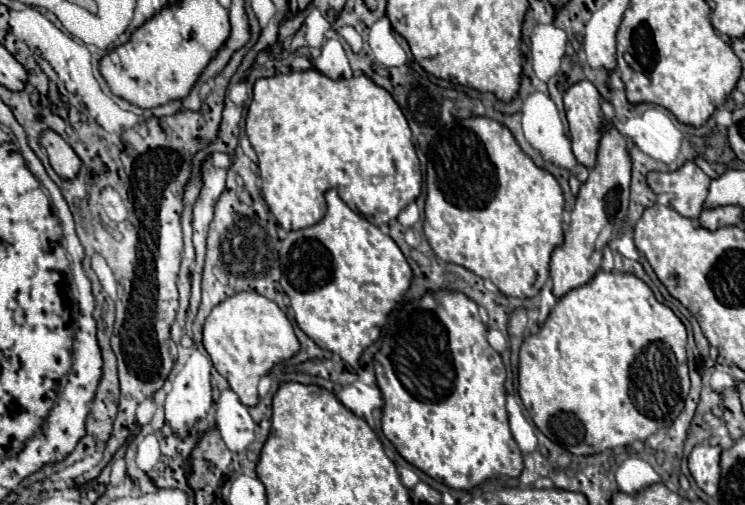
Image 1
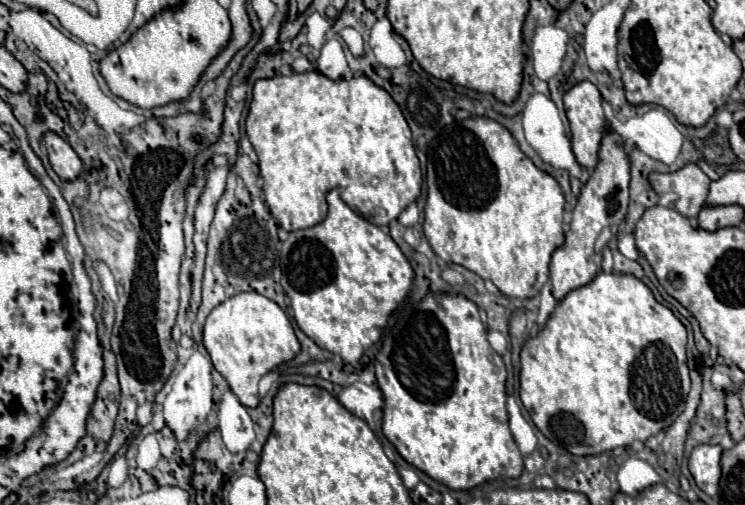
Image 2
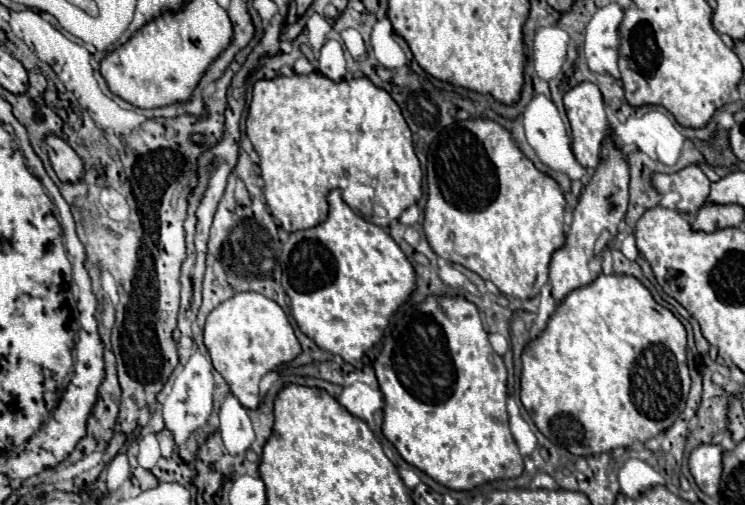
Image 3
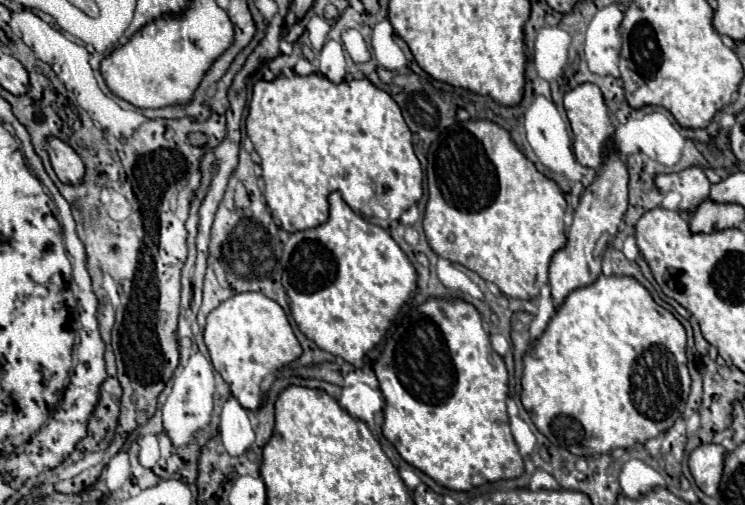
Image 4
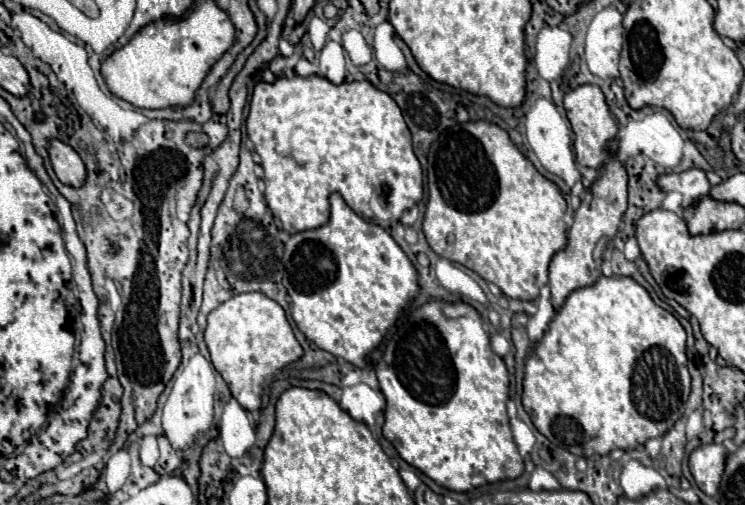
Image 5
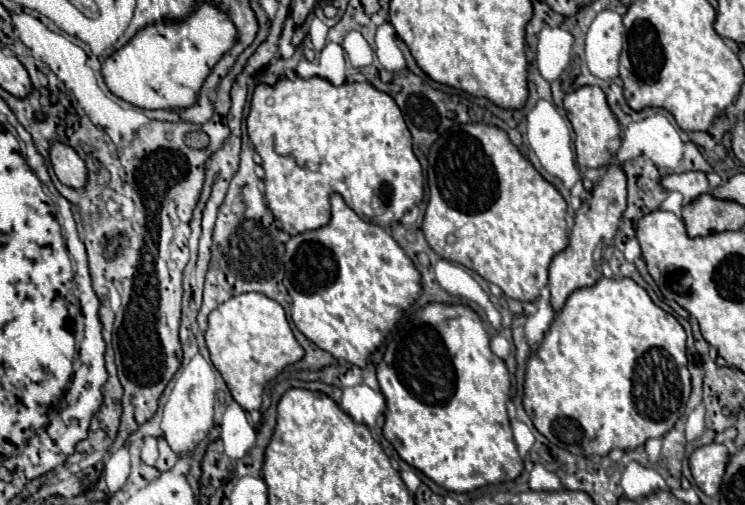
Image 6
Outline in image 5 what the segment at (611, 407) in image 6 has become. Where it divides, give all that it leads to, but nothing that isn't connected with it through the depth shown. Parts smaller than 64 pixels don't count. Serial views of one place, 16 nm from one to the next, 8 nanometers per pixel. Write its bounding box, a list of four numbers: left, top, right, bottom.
[522,276,690,456]

